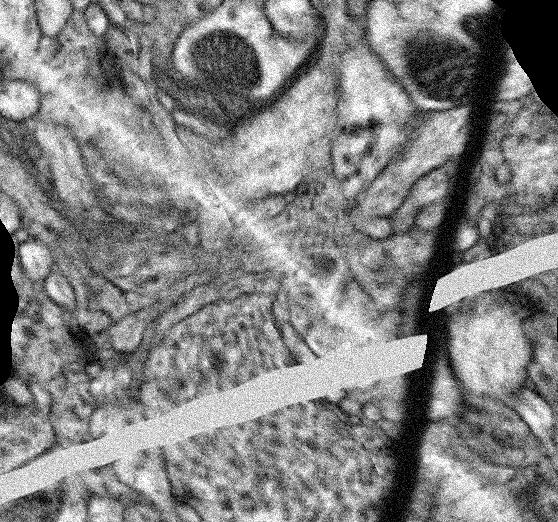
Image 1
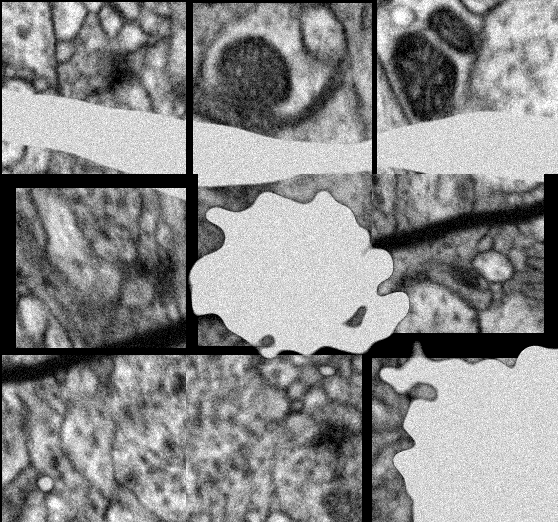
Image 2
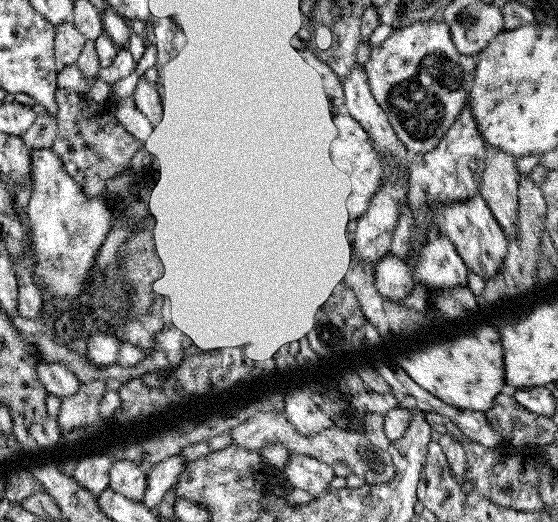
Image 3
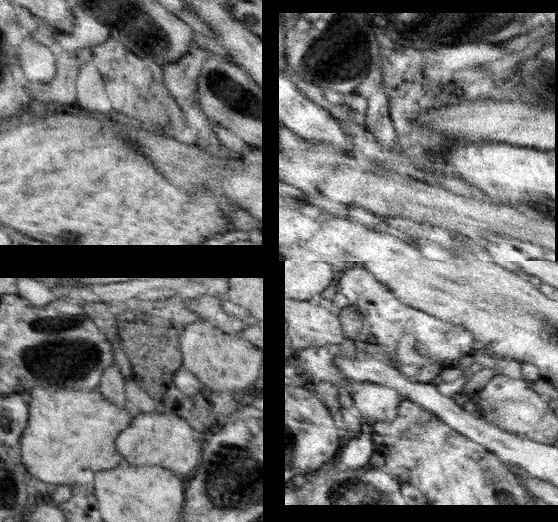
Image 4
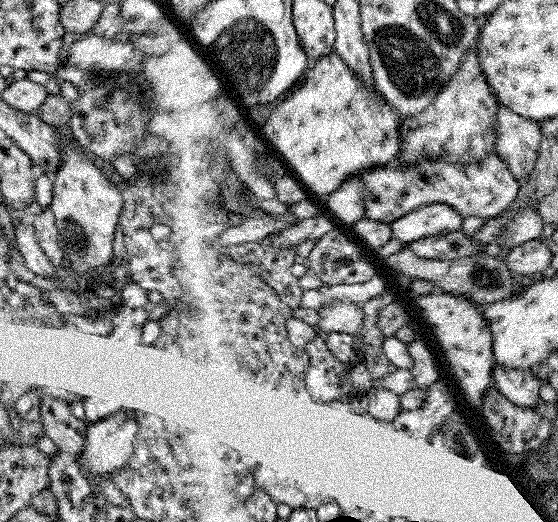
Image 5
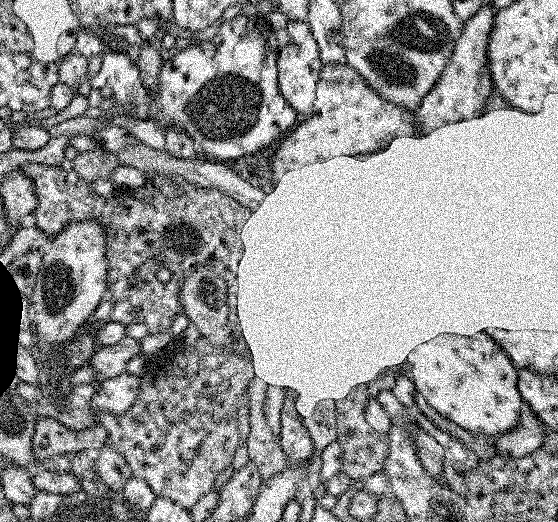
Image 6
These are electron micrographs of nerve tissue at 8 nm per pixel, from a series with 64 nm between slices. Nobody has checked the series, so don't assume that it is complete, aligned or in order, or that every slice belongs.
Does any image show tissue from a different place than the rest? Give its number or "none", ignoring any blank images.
4

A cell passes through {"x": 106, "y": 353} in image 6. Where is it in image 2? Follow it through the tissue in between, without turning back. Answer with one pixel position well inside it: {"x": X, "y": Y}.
{"x": 82, "y": 381}

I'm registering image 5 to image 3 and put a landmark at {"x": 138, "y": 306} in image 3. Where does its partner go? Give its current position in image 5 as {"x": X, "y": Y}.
{"x": 148, "y": 260}

